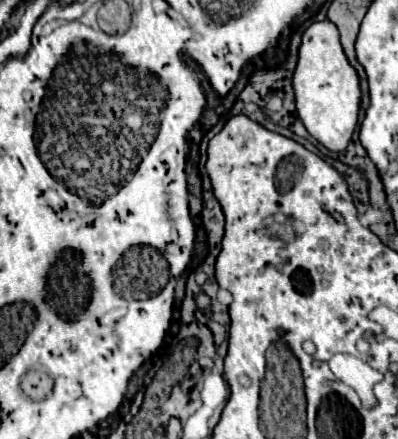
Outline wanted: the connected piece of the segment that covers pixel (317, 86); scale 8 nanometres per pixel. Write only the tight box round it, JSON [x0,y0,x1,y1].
[292,21,360,151]

